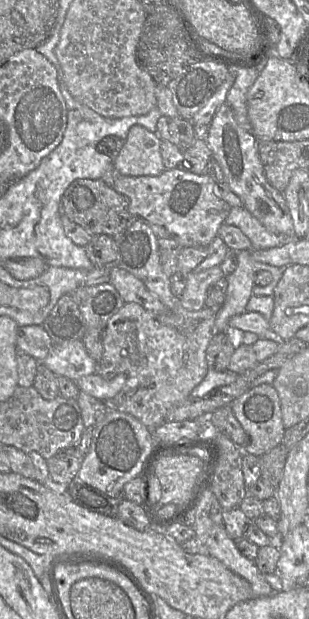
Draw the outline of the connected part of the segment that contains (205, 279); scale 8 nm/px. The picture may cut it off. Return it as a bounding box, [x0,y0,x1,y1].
[179,266,225,311]

